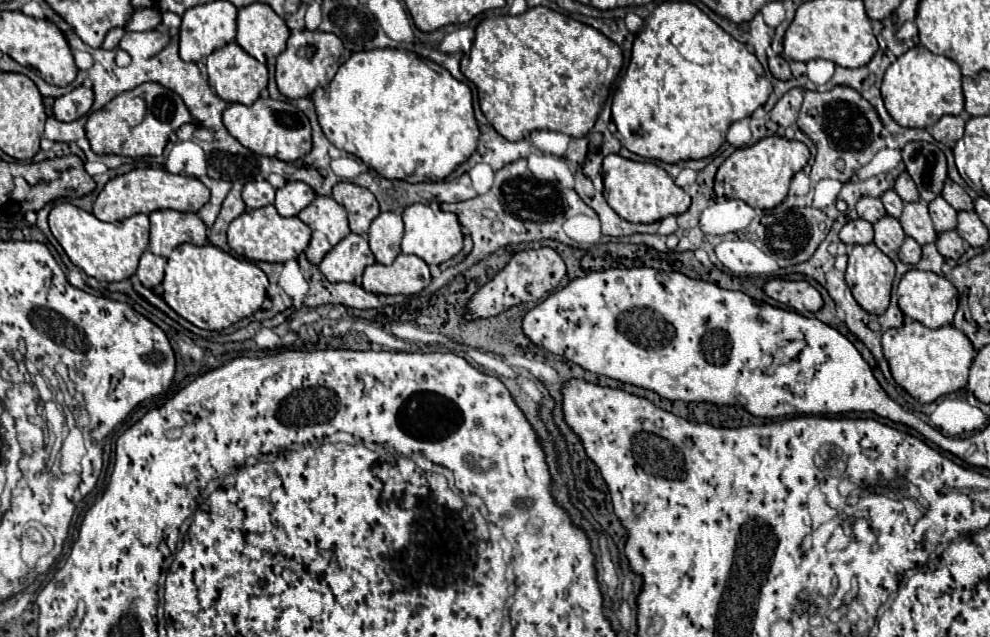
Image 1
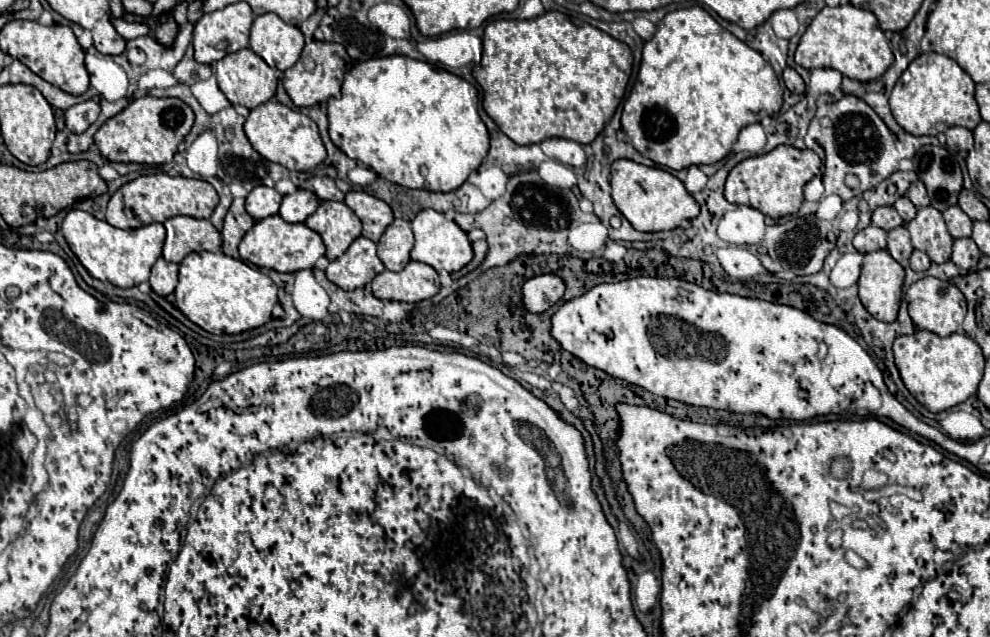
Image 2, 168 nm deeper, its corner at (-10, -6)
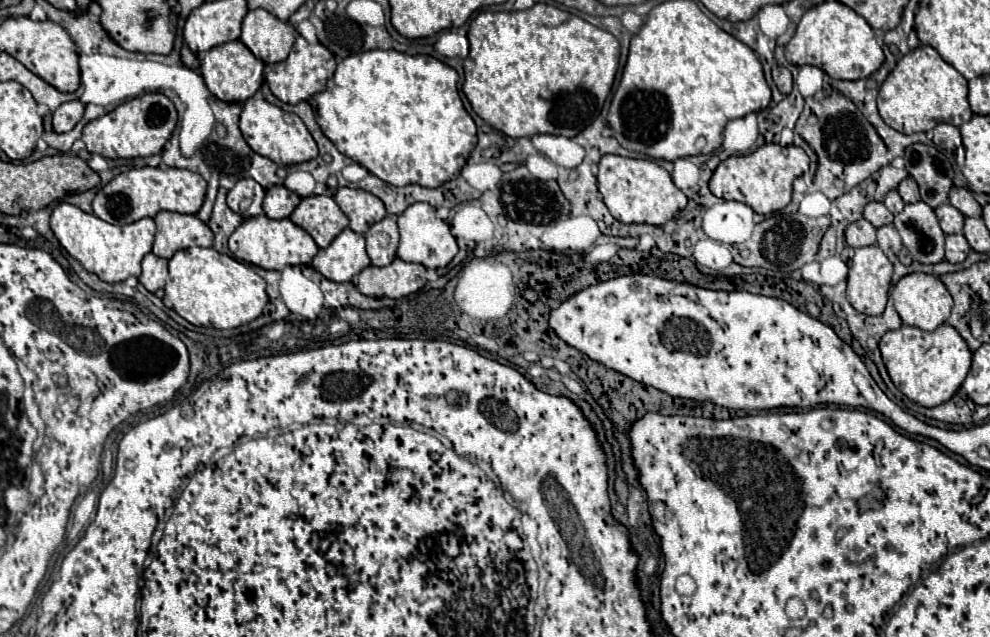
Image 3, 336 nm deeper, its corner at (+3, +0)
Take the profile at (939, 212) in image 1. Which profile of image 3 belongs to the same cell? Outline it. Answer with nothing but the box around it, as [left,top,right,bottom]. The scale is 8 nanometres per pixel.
[936,203,964,233]

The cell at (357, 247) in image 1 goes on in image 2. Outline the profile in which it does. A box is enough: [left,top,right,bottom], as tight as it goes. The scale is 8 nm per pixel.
[325,237,385,289]

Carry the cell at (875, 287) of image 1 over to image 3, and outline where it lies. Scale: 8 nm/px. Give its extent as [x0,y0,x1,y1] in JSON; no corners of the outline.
[846,247,892,315]

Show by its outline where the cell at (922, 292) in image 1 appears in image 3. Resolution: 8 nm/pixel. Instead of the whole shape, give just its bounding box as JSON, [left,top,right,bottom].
[892,273,952,331]

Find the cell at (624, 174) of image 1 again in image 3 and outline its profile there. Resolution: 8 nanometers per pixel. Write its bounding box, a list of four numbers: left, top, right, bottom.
[598,155,688,225]

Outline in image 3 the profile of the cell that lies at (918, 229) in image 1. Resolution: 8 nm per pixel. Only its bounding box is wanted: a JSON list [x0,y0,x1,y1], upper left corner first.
[894,201,944,263]

